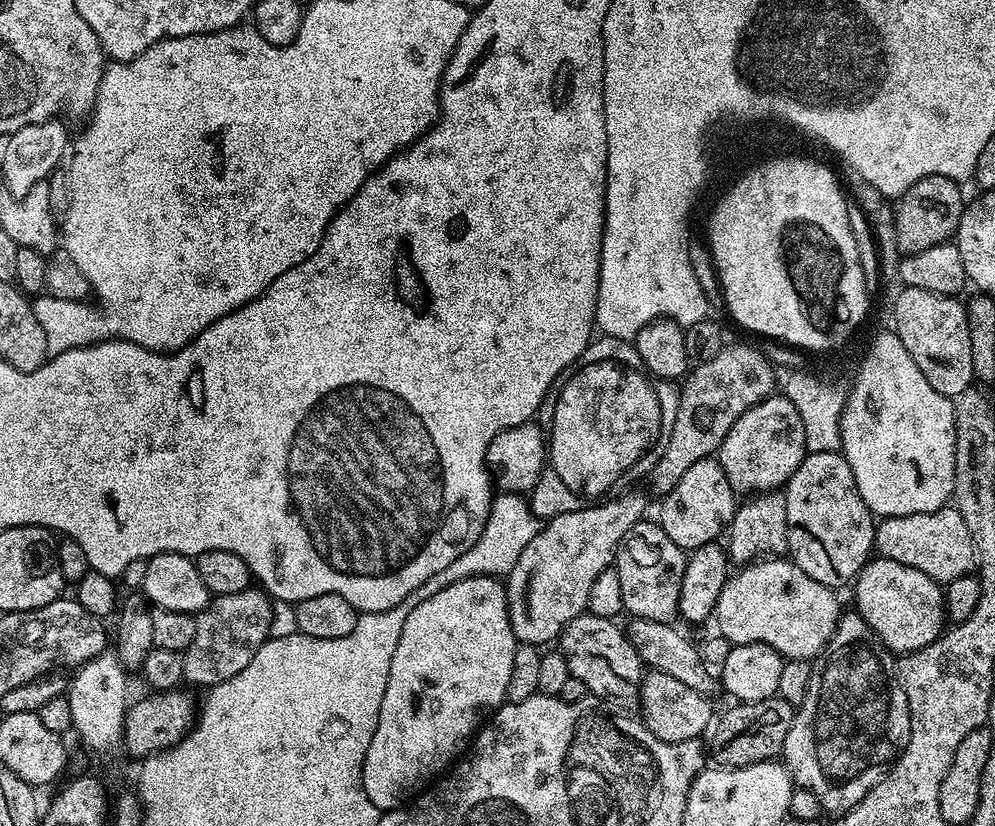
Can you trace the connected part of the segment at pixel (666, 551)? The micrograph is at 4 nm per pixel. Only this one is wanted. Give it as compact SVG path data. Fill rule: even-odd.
M648 523L635 524L622 538L622 542L616 547L614 567L618 574L618 583L622 586L624 612L637 620L653 620L666 624L675 621L678 616L678 602L682 590L682 574L684 573L686 552L674 542L670 542L670 538L660 528L659 523Z

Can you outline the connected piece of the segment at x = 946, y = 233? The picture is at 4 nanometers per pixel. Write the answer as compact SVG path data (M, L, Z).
M927 176L910 186L899 197L896 208L896 244L901 253L930 250L930 246L949 243L966 207L961 185L945 176Z

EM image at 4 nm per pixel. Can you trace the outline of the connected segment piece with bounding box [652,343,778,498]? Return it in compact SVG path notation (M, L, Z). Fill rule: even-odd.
M731 344L721 348L720 353L710 362L696 364L687 373L679 389L680 405L676 416L671 417L670 420L672 433L668 436L668 445L652 468L652 488L657 492L657 497L663 498L670 490L674 490L682 474L686 474L686 470L690 470L694 462L709 459L713 454L719 453L720 443L726 438L726 434L730 434L730 426L734 426L734 422L738 422L738 418L742 418L746 410L750 410L758 402L762 402L777 391L776 373L778 372L765 353L760 348L751 348L748 344Z

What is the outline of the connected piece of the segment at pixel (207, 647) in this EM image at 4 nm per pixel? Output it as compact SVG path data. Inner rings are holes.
M256 586L238 590L238 594L216 596L196 616L196 625L200 632L194 630L194 642L190 642L192 652L185 650L183 653L183 679L192 684L201 684L201 689L207 690L213 684L226 682L246 670L250 658L258 654L258 650L273 631L271 603L273 601L268 593Z

